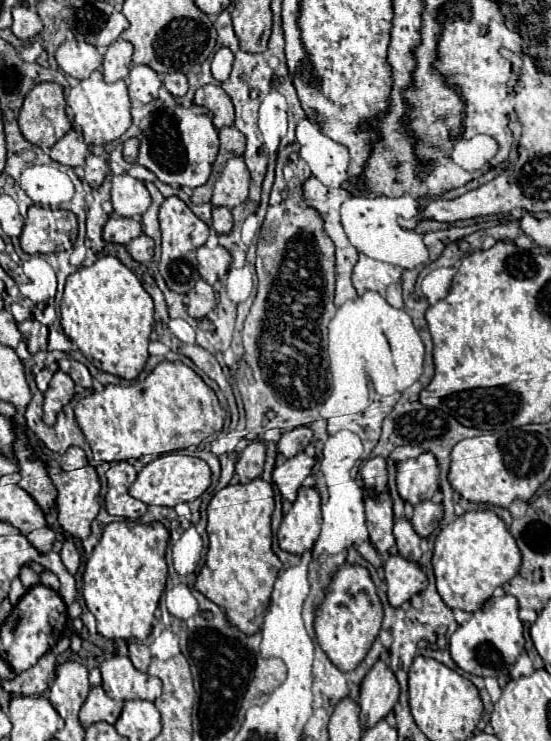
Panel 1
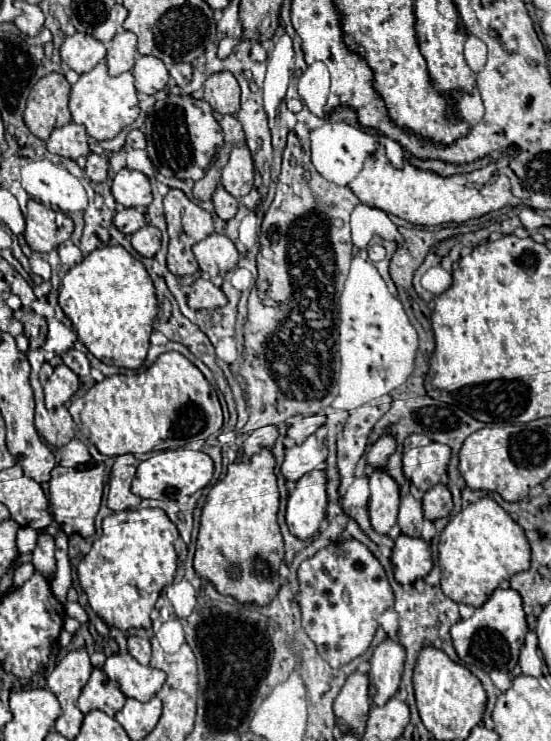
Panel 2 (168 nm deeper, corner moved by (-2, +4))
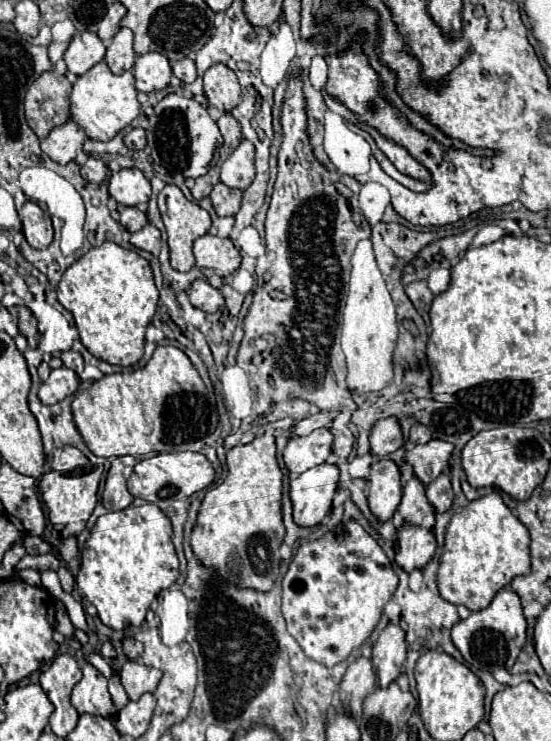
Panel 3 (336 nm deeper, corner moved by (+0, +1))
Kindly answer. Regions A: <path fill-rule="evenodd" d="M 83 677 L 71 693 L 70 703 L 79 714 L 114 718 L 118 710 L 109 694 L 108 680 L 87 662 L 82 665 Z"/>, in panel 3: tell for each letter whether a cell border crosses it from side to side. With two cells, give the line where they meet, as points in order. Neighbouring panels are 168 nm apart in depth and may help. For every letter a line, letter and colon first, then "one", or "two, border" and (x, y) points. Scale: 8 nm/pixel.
A: one

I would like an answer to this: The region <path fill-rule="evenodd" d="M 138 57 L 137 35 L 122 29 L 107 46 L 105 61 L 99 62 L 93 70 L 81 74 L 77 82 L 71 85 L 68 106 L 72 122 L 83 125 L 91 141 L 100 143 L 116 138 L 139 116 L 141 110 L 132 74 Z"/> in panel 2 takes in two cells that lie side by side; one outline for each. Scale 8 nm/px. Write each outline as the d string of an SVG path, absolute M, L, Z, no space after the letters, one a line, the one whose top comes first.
M122 29L107 46L104 62L107 64L109 75L119 76L132 71L138 57L137 35Z
M99 62L93 70L81 74L77 82L71 85L68 106L72 122L83 125L87 135L95 143L116 138L139 116L141 110L137 95L132 71L111 76L106 62Z

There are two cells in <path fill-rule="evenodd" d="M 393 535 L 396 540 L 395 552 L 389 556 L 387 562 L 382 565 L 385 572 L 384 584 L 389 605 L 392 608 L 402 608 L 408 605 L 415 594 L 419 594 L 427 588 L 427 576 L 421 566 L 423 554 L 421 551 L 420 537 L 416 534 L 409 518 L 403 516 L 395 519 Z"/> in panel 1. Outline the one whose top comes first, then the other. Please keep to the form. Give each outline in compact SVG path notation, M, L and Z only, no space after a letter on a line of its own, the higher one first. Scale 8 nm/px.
M403 516L395 519L393 535L396 540L395 552L404 556L406 560L421 564L423 554L419 547L420 537L413 529L409 518Z
M397 552L389 556L382 568L385 570L386 595L392 608L407 606L415 594L428 586L428 578L421 564L406 560Z

